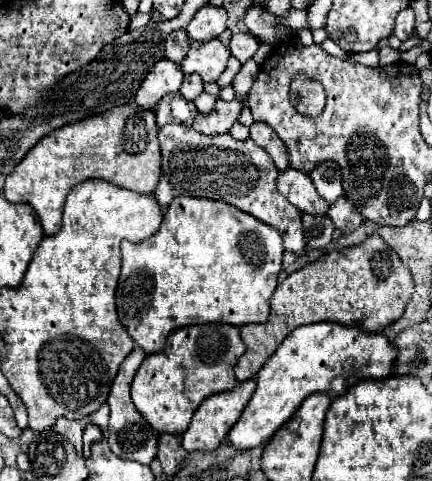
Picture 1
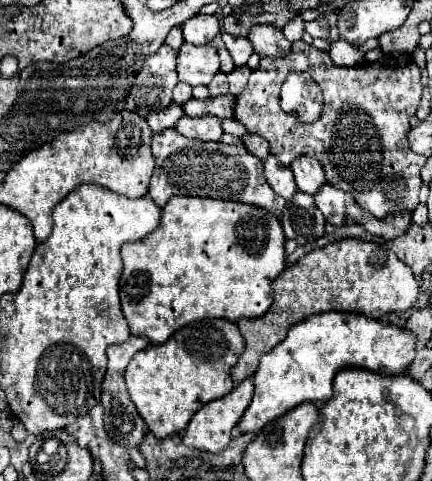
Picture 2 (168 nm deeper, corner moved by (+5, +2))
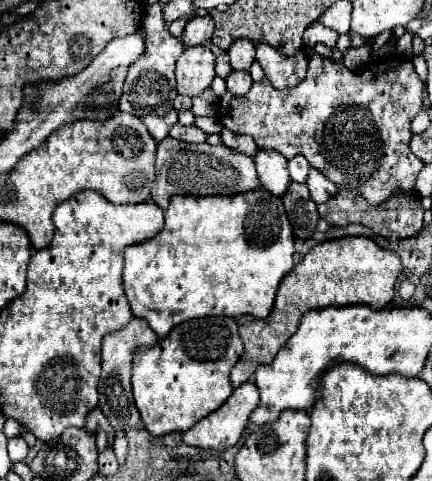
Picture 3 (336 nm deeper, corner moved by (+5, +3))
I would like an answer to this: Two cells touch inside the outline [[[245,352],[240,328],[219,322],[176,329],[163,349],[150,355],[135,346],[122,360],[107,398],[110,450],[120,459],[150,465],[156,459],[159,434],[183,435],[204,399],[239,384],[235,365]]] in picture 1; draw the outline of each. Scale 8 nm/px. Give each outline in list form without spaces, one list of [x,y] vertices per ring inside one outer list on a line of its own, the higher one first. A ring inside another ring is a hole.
[[[217,322],[176,329],[163,349],[147,355],[136,371],[131,383],[134,407],[158,434],[181,436],[204,399],[231,391],[239,384],[235,365],[245,352],[240,328],[235,325]]]
[[[135,346],[134,350],[122,360],[116,378],[113,380],[112,386],[107,398],[107,405],[110,409],[109,422],[107,425],[107,441],[110,450],[127,461],[141,463],[141,465],[150,465],[156,459],[158,448],[159,434],[154,428],[147,423],[140,412],[134,407],[134,402],[131,399],[131,383],[134,380],[134,375],[142,364],[142,361],[147,357],[147,353],[139,346]]]

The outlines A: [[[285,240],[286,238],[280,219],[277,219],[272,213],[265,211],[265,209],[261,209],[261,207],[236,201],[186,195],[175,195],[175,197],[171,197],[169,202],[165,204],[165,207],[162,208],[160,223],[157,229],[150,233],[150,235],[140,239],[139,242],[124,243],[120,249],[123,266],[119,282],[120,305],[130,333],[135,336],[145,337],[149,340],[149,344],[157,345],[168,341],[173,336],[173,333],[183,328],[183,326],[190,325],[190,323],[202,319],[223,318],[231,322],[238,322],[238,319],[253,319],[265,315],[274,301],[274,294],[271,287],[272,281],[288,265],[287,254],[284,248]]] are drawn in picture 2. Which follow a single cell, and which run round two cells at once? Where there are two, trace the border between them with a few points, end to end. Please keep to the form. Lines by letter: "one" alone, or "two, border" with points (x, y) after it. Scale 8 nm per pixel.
A: one

